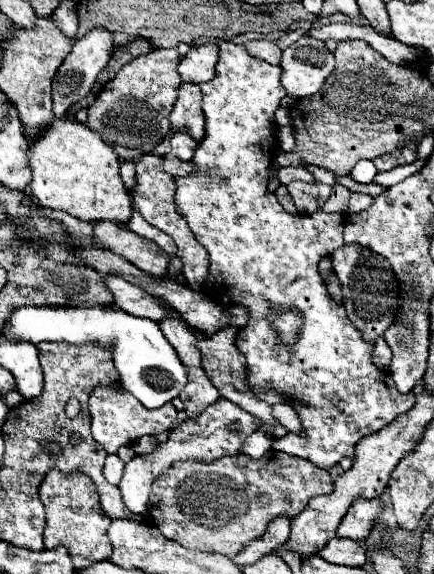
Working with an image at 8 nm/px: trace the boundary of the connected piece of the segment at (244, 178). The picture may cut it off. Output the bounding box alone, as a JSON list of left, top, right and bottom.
[175,41,415,469]

